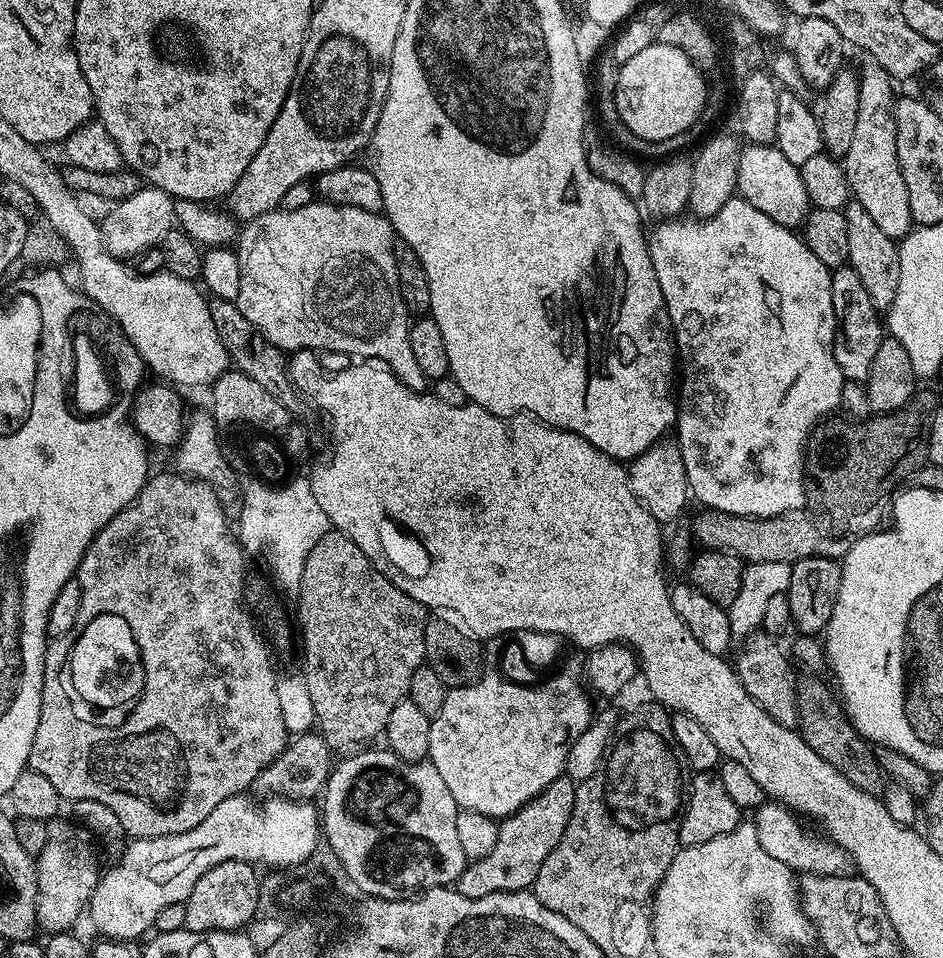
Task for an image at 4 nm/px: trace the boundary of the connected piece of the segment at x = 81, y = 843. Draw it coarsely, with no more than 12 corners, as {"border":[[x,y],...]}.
{"border":[[47,821],[36,926],[75,929],[102,875],[79,823]]}

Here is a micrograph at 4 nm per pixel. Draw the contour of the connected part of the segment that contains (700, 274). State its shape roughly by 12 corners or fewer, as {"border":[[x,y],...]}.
{"border":[[737,194],[647,233],[705,509],[799,512],[832,272]]}

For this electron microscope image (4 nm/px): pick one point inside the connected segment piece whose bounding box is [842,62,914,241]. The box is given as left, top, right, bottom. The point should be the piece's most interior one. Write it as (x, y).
(875, 181)

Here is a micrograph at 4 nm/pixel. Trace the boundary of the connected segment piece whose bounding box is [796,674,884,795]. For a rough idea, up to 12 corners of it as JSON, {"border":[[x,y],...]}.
{"border":[[797,681],[796,724],[820,758],[854,786],[881,793],[873,747],[833,689]]}

